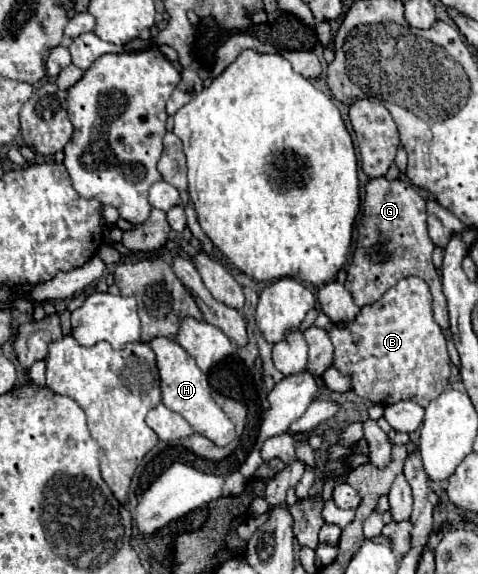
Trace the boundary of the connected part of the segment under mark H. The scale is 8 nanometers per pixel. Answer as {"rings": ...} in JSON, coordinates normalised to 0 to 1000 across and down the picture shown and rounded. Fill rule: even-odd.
{"rings":[[[326,589],[318,592],[314,606],[322,610],[326,627],[331,627],[335,666],[339,666],[339,704],[347,704],[347,711],[356,711],[360,718],[372,718],[402,742],[406,753],[414,753],[418,760],[431,760],[452,777],[464,780],[481,774],[494,760],[494,746],[485,732],[469,721],[469,714],[439,690],[435,659],[418,648],[406,624],[356,589]]]}

